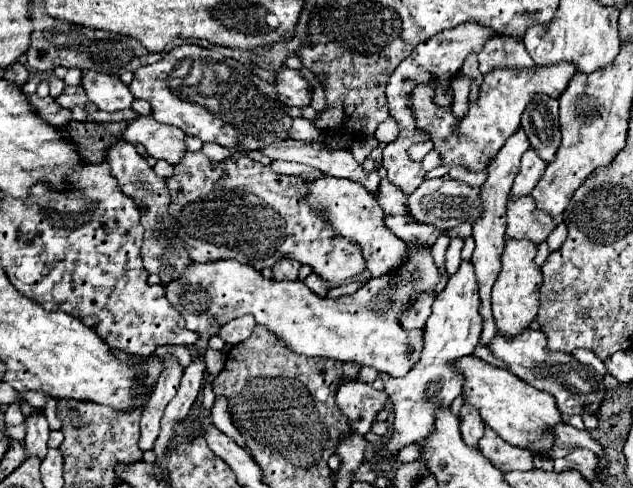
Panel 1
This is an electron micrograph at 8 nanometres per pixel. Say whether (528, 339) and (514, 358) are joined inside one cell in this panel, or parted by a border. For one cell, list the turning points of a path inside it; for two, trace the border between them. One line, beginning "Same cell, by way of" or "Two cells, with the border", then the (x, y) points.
Same cell, by way of (519, 346)

